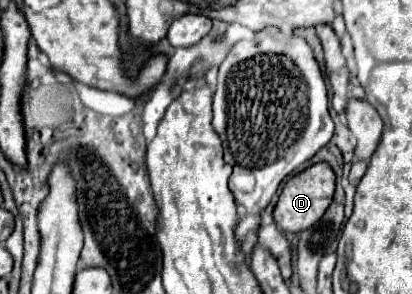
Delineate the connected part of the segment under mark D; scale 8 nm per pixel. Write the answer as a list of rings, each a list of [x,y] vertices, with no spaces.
[[[316,163],[300,173],[296,173],[292,179],[286,181],[278,203],[274,207],[274,223],[280,231],[286,233],[300,233],[304,229],[310,229],[328,209],[334,195],[334,171],[328,167],[328,163]]]

